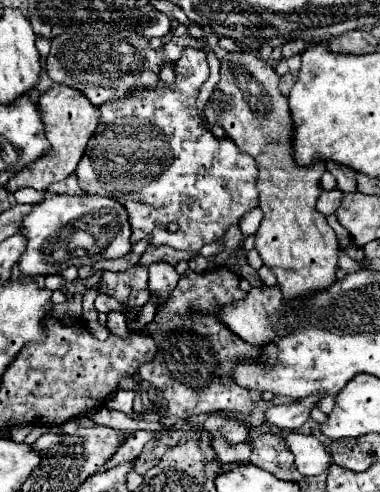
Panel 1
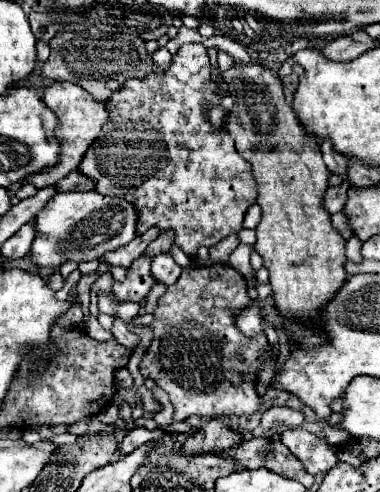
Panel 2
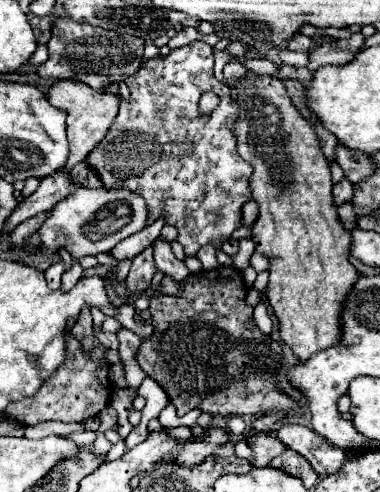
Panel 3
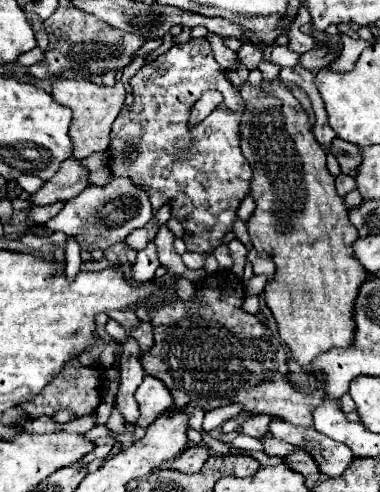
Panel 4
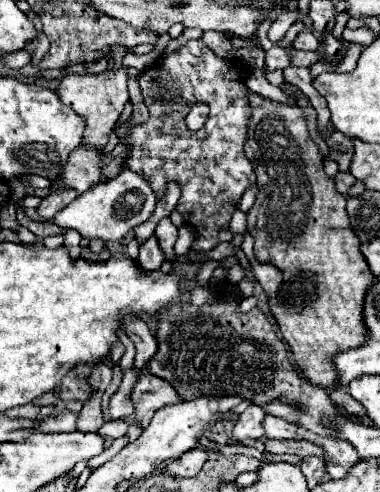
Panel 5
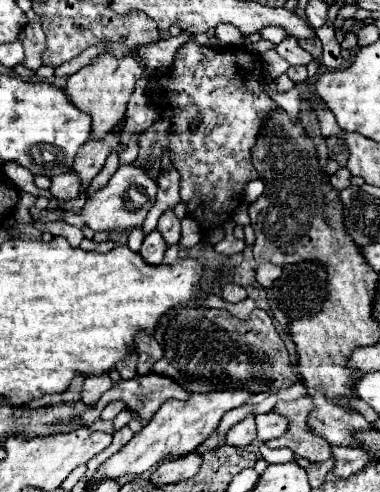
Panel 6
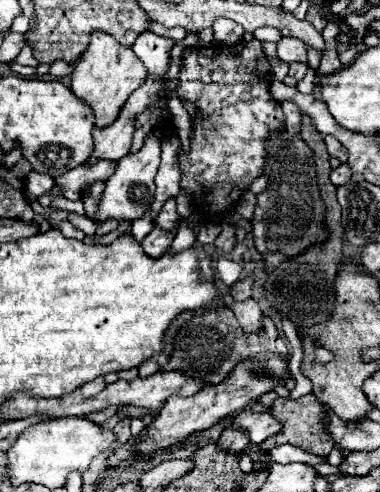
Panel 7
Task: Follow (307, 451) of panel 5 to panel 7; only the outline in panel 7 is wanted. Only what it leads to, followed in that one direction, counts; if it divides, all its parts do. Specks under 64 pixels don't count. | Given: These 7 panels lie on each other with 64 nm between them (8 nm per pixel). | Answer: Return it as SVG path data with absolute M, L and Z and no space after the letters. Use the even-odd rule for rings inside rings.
M306 394L306 396L296 398L296 400L276 398L272 414L282 422L282 430L276 436L270 436L268 440L264 440L260 444L262 454L266 454L268 450L272 450L274 446L280 446L280 444L294 444L294 446L300 446L312 454L320 454L320 456L328 456L328 452L334 448L334 440L328 432L330 424L328 424L326 408L316 400L314 394Z

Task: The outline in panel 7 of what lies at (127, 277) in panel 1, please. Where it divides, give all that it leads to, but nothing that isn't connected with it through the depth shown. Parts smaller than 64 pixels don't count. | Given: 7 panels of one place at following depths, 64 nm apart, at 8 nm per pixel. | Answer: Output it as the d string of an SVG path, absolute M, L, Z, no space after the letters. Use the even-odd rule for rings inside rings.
M154 226L154 230L142 240L144 252L148 252L148 254L152 254L152 256L162 256L164 250L170 248L174 236L176 236L174 230L164 230L164 228L160 228L160 226Z

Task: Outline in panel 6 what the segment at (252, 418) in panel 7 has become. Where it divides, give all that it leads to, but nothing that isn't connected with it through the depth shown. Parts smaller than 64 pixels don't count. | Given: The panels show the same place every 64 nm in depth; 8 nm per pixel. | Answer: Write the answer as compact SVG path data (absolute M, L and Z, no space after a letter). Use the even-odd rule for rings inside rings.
M274 412L256 416L256 438L260 442L266 442L266 440L282 436L286 428L288 428L288 420L284 416L278 416Z

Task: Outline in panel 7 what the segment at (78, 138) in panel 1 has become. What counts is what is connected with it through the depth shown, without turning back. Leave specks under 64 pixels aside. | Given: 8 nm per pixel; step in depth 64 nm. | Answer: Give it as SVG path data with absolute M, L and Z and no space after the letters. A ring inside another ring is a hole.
M94 30L90 32L90 44L80 56L78 64L72 72L72 92L90 104L90 108L96 114L96 126L112 124L116 118L116 112L124 106L124 100L144 82L144 76L148 76L146 66L142 60L132 52L132 48L122 46L116 42L114 36Z

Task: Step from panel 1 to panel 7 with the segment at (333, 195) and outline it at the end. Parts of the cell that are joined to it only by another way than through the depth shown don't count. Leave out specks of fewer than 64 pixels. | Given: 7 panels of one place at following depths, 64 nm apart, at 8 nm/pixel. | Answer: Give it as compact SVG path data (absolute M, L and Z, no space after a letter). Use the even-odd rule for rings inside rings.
M340 164L338 168L334 168L334 170L332 170L330 180L332 180L332 184L334 184L334 186L342 186L342 184L346 184L346 182L350 180L350 176L352 176L350 166L348 166L348 164Z

